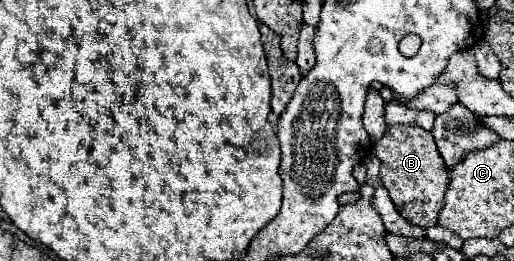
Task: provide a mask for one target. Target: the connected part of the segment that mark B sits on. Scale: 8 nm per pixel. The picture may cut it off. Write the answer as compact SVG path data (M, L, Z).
M393 125L373 145L373 151L381 159L381 181L389 191L397 211L413 225L425 229L437 225L437 217L443 207L443 195L451 181L451 171L437 151L431 131L425 131L417 125Z

